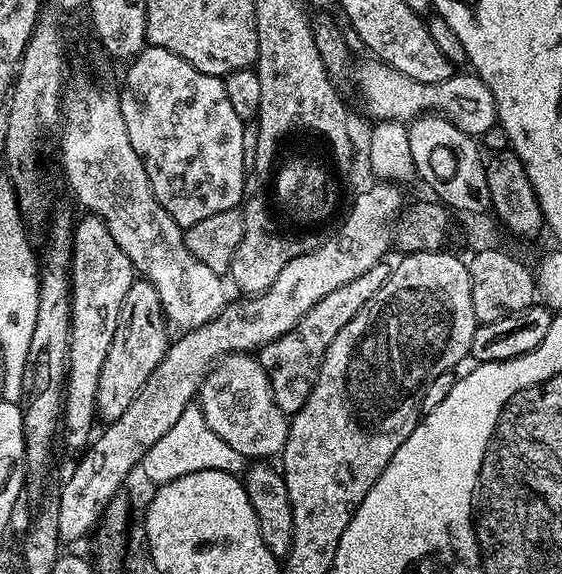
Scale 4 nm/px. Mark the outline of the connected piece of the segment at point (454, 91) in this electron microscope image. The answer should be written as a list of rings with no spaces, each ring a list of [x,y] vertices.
[[[367,59],[363,66],[358,66],[359,97],[367,108],[367,113],[376,122],[401,121],[410,123],[425,113],[436,112],[441,117],[448,117],[461,131],[470,137],[482,138],[489,127],[497,123],[497,107],[493,99],[493,91],[479,77],[467,71],[459,71],[449,79],[437,83],[421,83],[417,79],[409,79],[409,75],[401,75],[392,65],[386,65],[378,59]]]

